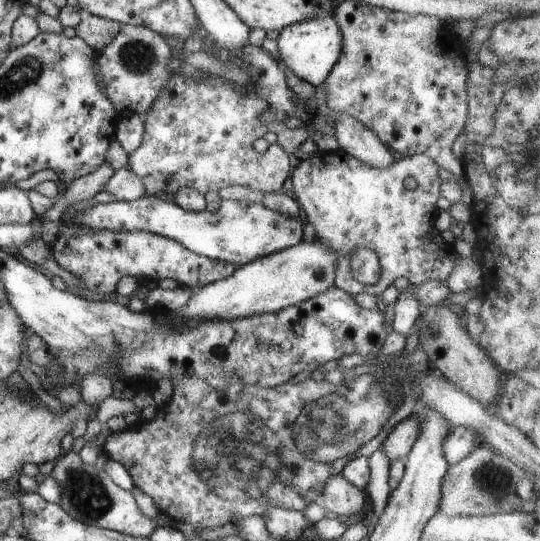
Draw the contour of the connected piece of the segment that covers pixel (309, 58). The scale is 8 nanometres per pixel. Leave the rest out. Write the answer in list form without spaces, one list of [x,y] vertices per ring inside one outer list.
[[[325,16],[325,18],[311,18],[303,20],[297,24],[292,24],[283,30],[280,30],[277,39],[277,50],[283,60],[297,77],[312,86],[318,87],[323,84],[329,76],[331,69],[337,60],[341,58],[341,29],[337,26],[334,16]]]

